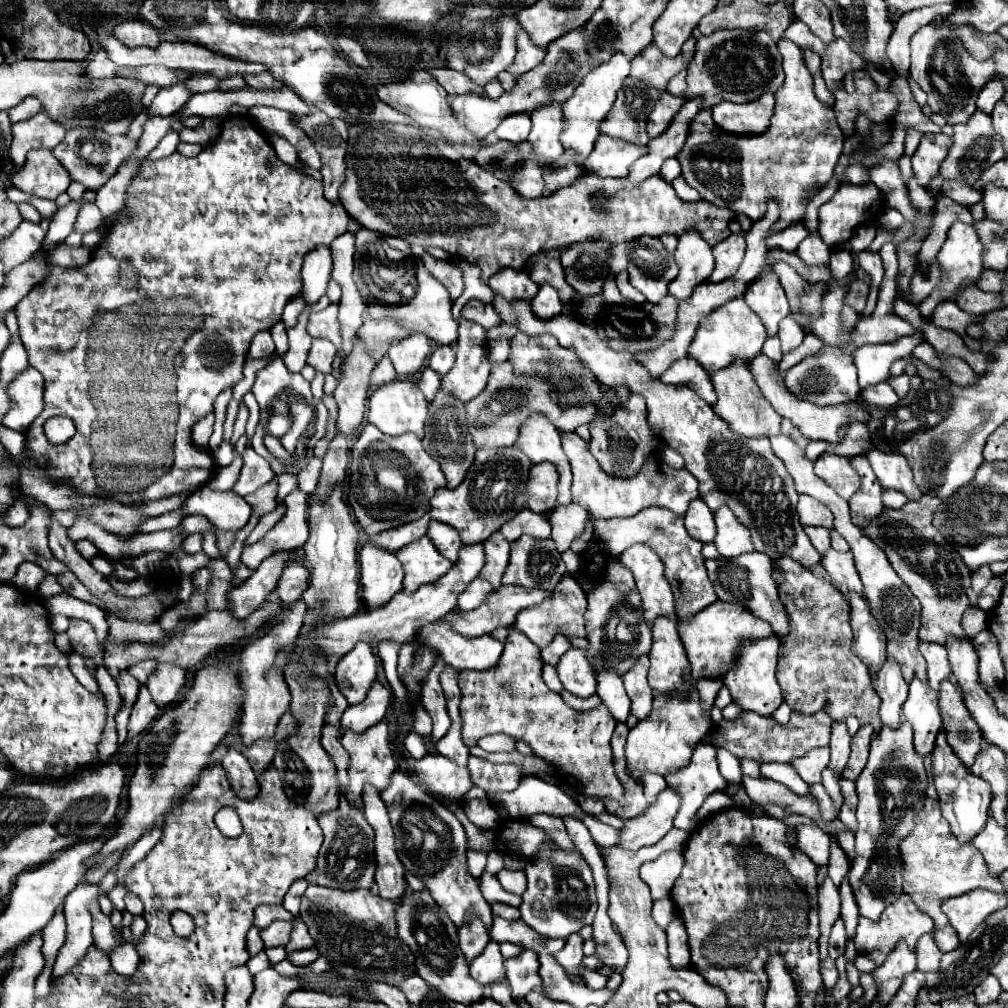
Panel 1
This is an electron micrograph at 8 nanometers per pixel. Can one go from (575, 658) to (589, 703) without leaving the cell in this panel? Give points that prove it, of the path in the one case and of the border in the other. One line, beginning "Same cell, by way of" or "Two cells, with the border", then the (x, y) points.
Two cells, with the border (564, 690), (569, 691), (570, 693), (573, 693), (574, 695), (580, 698), (589, 698), (596, 694)

